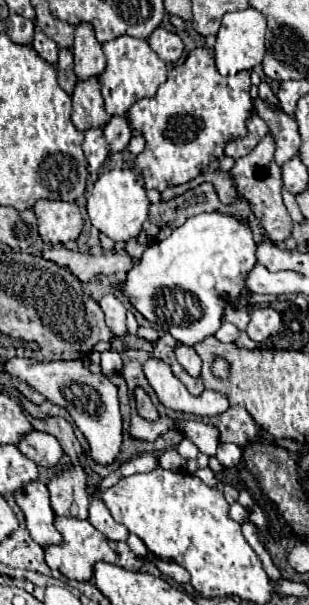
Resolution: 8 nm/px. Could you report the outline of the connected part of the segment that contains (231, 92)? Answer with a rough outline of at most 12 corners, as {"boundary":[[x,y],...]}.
{"boundary":[[193,49],[151,99],[145,189],[195,179],[253,113],[249,71]]}

